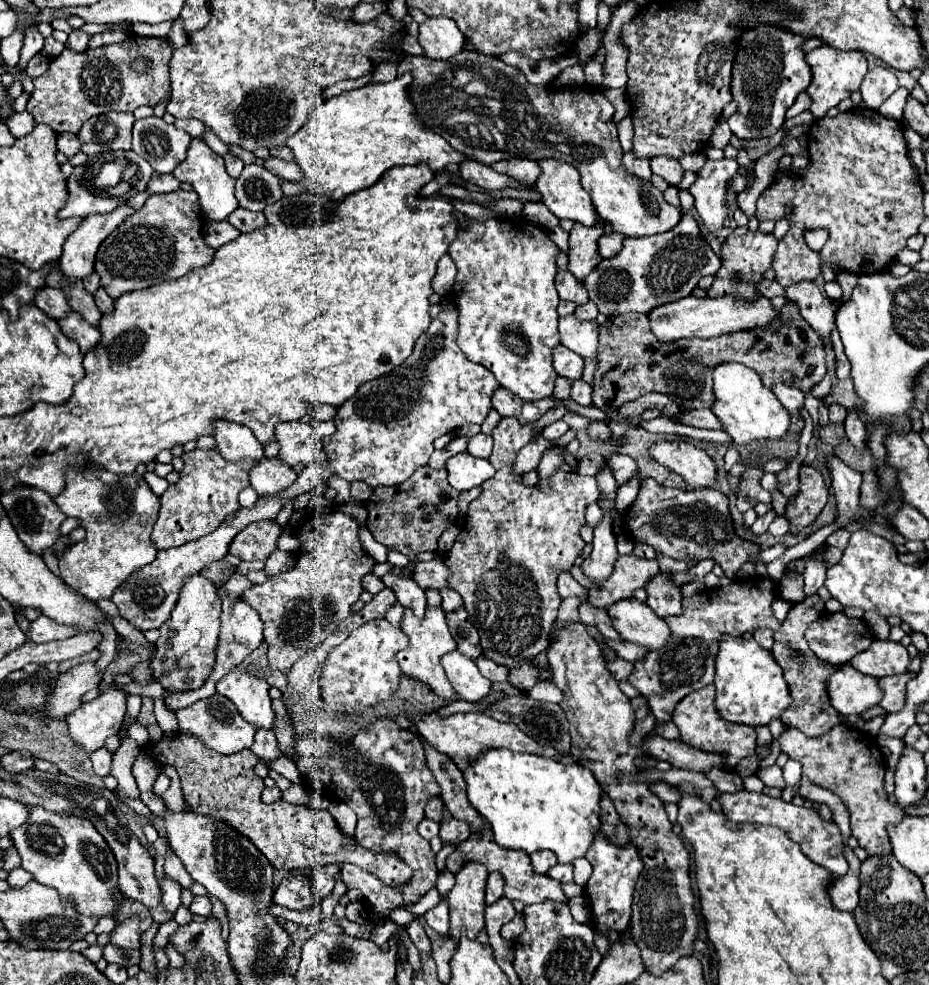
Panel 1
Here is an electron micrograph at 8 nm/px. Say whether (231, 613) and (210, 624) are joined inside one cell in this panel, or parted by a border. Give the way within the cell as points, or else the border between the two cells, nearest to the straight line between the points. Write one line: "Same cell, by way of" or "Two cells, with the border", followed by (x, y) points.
Two cells, with the border (170, 693), (198, 690), (205, 685), (205, 682), (213, 673), (217, 661), (217, 648), (221, 633), (222, 606), (215, 584)

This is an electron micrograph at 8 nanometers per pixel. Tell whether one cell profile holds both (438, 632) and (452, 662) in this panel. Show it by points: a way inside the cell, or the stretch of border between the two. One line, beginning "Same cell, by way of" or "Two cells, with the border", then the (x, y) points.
Two cells, with the border (455, 694), (455, 689), (452, 687), (450, 681), (448, 681), (448, 678), (445, 676), (444, 668), (441, 668), (440, 659), (446, 653), (456, 650)

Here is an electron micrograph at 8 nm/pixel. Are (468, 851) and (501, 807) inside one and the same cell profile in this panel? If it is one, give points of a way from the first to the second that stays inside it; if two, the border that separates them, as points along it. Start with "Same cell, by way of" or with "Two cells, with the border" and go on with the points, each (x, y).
Two cells, with the border (488, 825), (490, 826), (493, 835), (493, 840), (501, 848), (511, 850), (522, 850), (530, 856)

